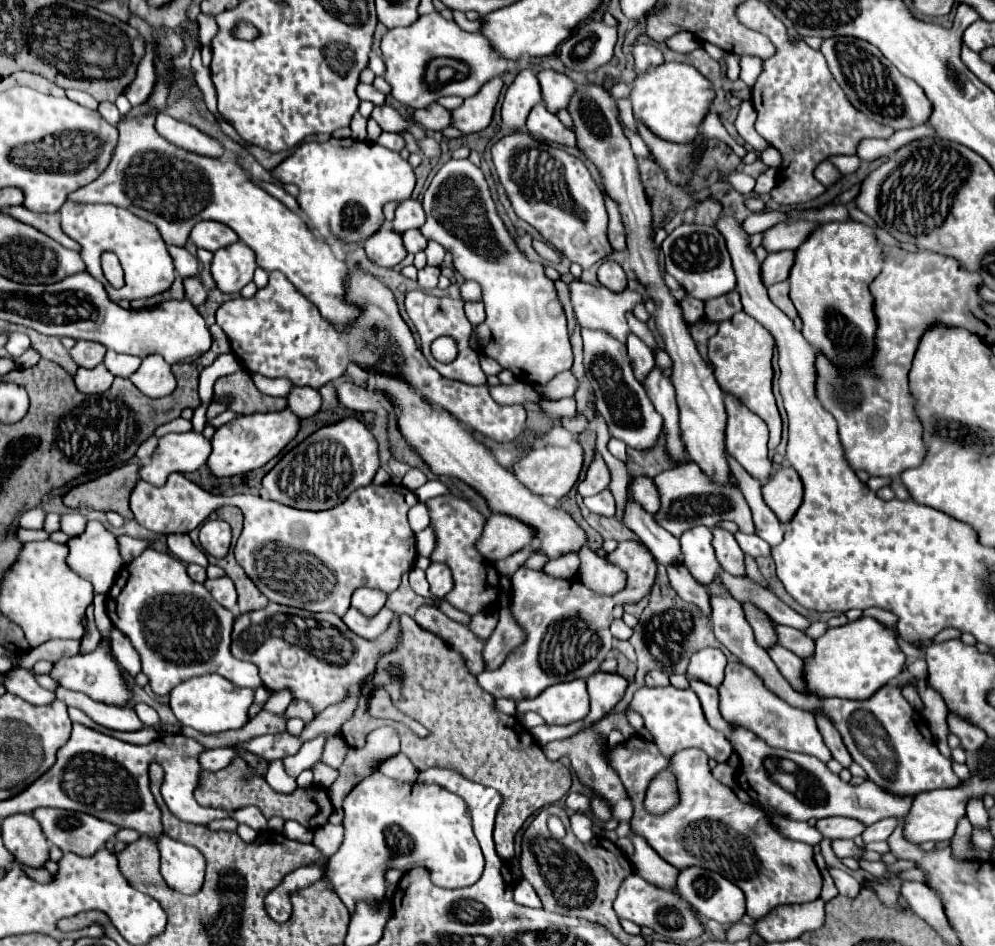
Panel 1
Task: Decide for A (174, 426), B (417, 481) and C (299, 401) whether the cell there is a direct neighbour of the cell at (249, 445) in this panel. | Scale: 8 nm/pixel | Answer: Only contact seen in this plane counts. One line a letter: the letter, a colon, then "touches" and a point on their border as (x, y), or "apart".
A: apart
B: apart
C: touches (294, 412)

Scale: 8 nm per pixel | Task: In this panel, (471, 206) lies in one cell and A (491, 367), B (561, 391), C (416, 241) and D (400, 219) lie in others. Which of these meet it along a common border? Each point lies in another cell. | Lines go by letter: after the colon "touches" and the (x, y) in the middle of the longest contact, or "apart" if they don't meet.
A: touches (493, 359)
B: touches (551, 378)
C: touches (423, 233)
D: touches (425, 214)

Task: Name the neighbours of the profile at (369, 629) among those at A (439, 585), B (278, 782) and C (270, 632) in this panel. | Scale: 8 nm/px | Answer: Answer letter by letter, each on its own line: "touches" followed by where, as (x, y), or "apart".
A: apart
B: apart
C: touches (363, 636)

